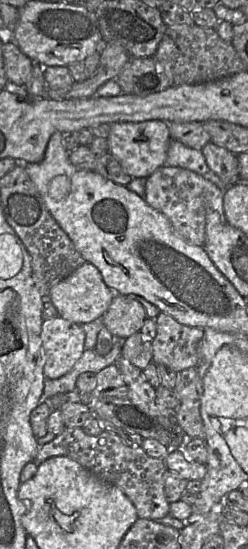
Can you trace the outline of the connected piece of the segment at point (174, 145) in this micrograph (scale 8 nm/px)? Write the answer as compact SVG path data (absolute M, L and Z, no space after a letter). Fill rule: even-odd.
M170 140L164 166L180 167L193 171L213 182L220 189L228 188L223 180L208 166L201 150L190 148L178 140Z

